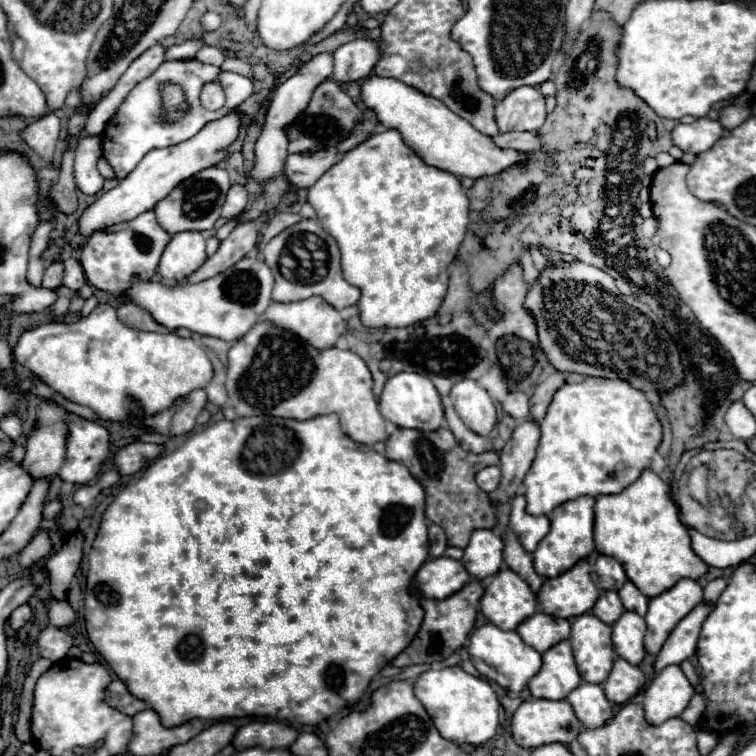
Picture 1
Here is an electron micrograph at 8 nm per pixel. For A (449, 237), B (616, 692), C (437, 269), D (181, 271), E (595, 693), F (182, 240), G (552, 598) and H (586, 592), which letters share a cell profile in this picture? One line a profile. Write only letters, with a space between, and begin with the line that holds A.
A C
B
D F
E
G H

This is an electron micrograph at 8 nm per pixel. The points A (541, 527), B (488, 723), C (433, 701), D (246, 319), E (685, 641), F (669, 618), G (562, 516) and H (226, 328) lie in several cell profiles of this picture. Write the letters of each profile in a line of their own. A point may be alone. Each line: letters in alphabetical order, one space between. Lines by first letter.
A
B C
D H
E
F
G

